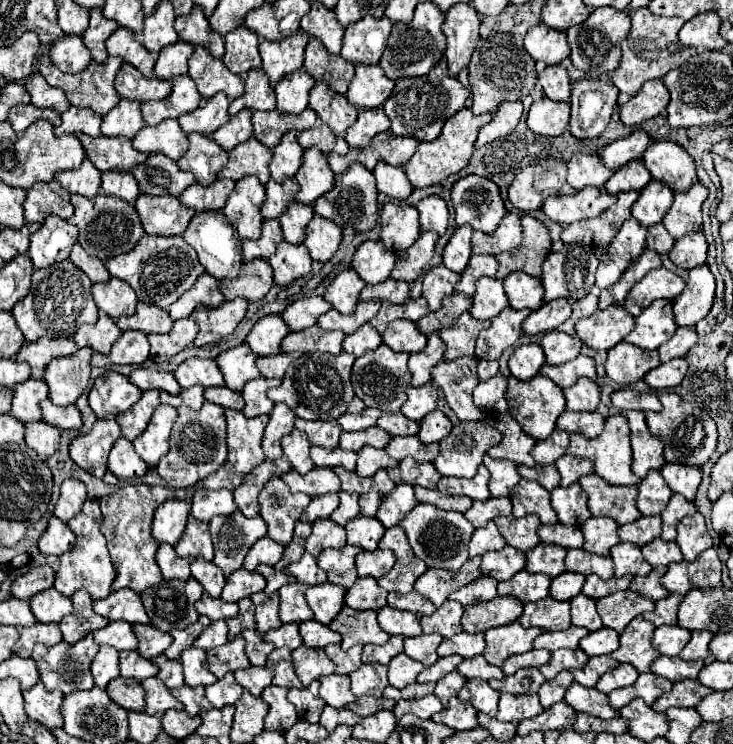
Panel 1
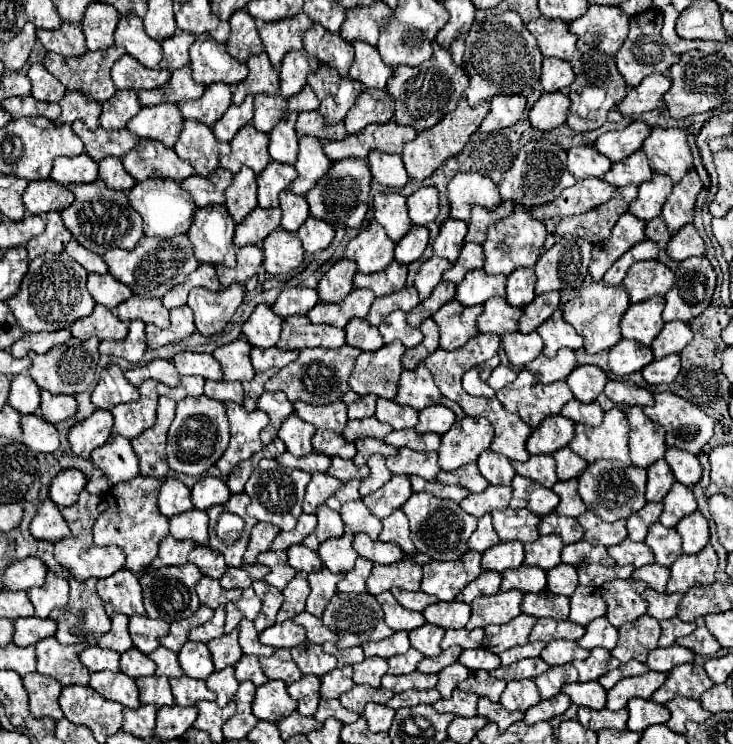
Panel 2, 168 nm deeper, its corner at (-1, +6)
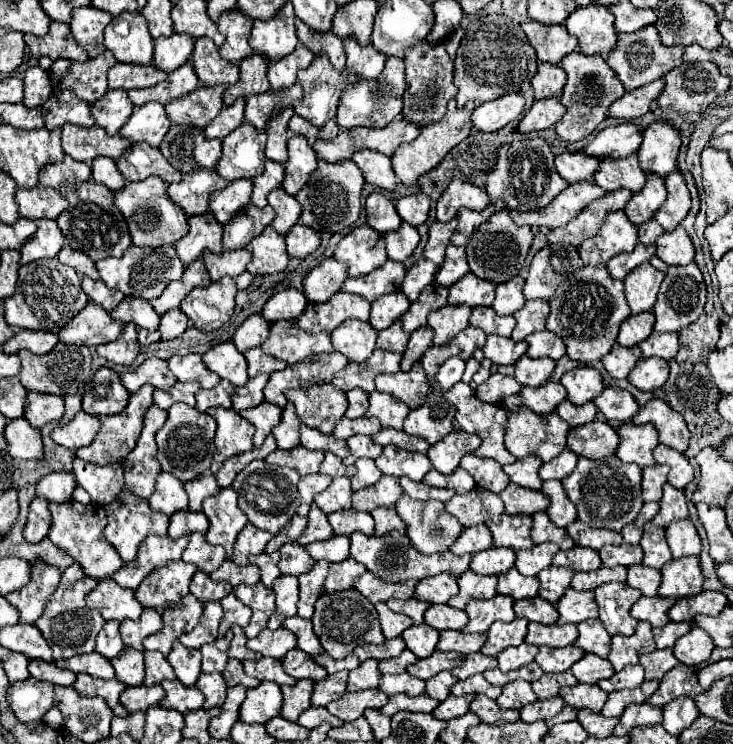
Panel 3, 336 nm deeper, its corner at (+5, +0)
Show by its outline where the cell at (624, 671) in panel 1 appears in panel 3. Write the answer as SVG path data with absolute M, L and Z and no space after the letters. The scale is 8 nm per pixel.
M626 665L622 671L614 673L610 679L598 681L598 685L600 685L606 693L612 693L612 691L620 691L620 689L638 687L642 681L644 681L642 665Z

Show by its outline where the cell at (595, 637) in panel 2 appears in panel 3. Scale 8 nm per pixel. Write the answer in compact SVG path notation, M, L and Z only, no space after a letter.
M588 619L578 625L578 639L574 641L576 647L580 647L586 653L596 653L600 657L606 657L610 653L610 635L602 627L600 619Z

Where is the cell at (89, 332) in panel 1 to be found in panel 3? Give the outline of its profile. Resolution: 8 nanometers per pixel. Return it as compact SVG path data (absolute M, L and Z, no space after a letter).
M90 301L86 309L82 309L70 323L66 323L60 329L58 337L62 343L96 347L102 343L116 341L122 335L122 331L122 323L116 323L102 307Z

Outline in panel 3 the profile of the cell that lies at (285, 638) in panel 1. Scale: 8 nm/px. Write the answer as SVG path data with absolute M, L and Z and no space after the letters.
M264 629L258 637L248 639L248 649L262 653L264 657L274 657L274 659L284 659L284 655L288 651L292 651L296 647L296 639L290 631L286 629Z

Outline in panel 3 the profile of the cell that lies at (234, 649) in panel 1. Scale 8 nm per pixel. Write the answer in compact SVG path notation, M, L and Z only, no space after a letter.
M228 631L224 637L216 639L210 645L202 645L202 673L222 673L228 665L228 649L230 649L232 633Z

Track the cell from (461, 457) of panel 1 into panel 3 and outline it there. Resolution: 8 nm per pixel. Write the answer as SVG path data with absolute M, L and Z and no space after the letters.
M452 431L430 447L428 459L432 461L436 471L440 471L442 475L450 475L460 465L460 459L468 453L474 453L480 443L482 441L478 435L466 431Z

